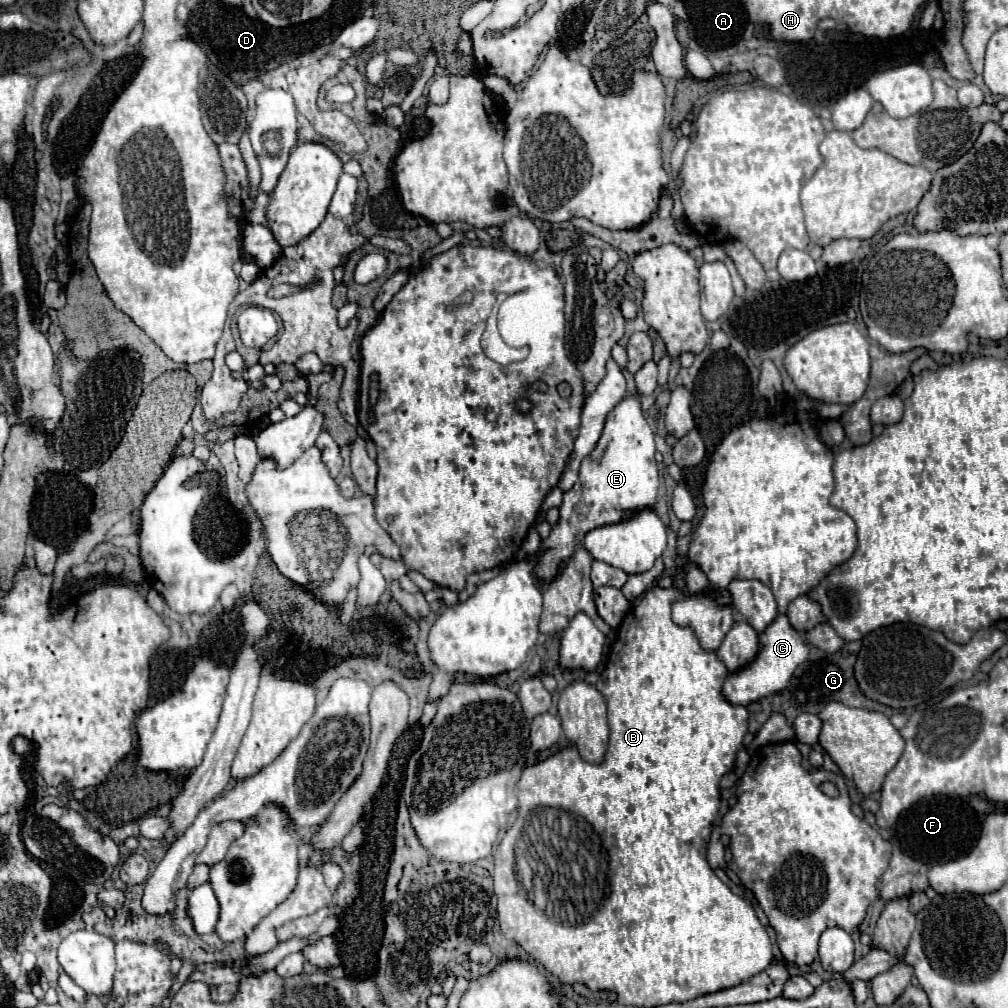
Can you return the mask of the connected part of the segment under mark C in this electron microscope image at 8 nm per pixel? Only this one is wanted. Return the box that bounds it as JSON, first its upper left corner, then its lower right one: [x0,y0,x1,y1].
[724,615,810,705]

